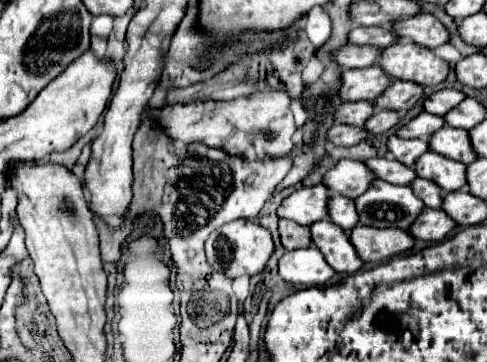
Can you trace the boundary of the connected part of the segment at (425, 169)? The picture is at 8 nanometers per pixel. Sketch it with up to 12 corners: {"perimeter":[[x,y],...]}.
{"perimeter":[[433,151],[413,167],[417,177],[443,193],[467,185],[465,165]]}

